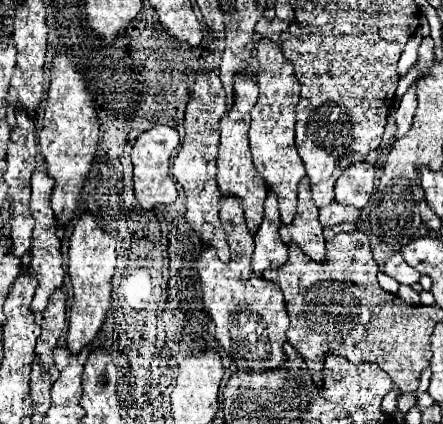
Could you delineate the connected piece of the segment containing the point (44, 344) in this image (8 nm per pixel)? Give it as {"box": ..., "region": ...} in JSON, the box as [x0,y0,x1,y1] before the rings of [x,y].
{"box":[36,290,66,382],"region":[[[56,290],[48,298],[48,306],[44,312],[36,314],[36,322],[42,328],[42,334],[36,342],[36,358],[42,362],[42,366],[48,370],[48,374],[54,382],[58,378],[58,370],[52,362],[52,352],[58,344],[58,338],[60,338],[64,322],[66,322],[66,294],[62,290]]]}

